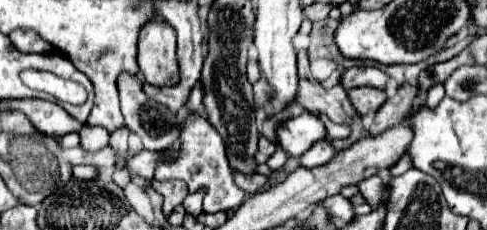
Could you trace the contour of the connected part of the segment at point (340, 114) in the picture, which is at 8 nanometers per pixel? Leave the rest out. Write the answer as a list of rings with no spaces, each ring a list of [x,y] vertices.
[[[305,51],[297,53],[297,69],[299,69],[299,89],[297,101],[305,109],[313,109],[313,113],[325,113],[335,123],[349,123],[351,137],[337,139],[337,149],[345,149],[361,137],[361,117],[355,113],[353,105],[349,103],[347,91],[343,87],[325,89],[309,71],[309,57]]]

